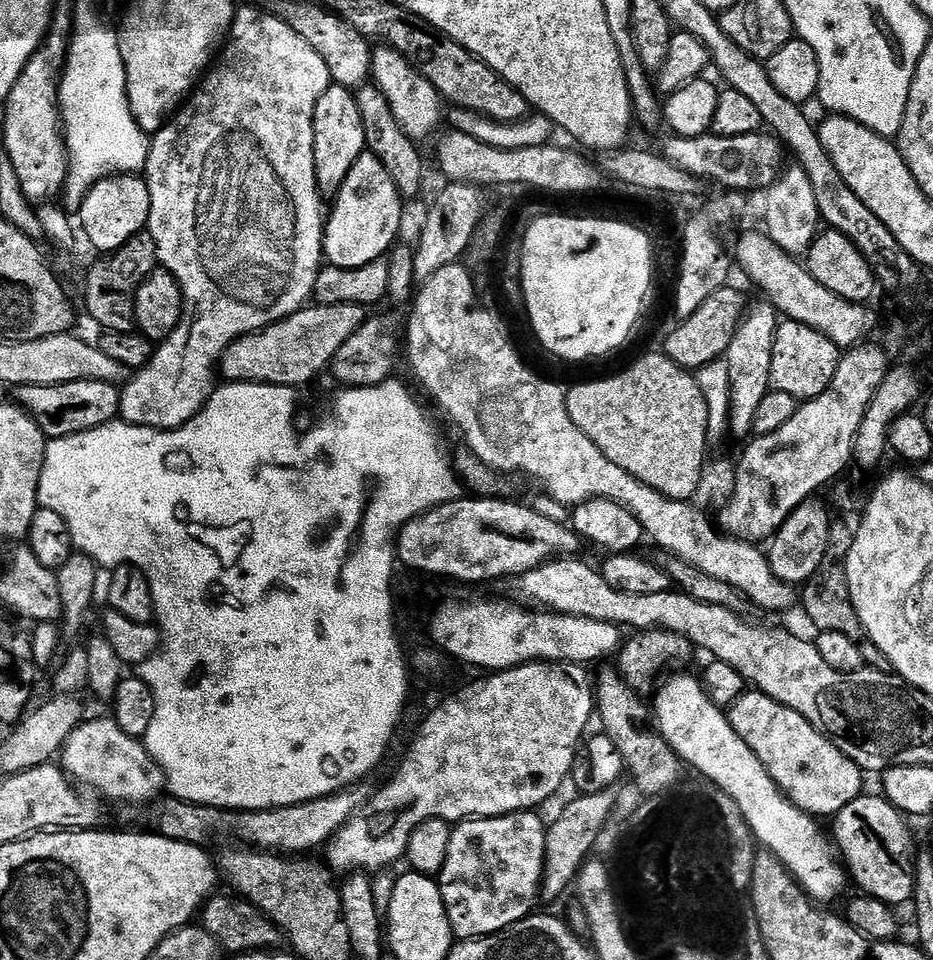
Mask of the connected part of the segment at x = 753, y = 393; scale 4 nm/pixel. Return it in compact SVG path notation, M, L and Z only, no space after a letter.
M762 302L747 309L741 320L736 336L730 342L726 353L726 363L730 370L730 428L734 433L744 436L752 432L754 414L758 414L758 406L762 398L772 387L770 382L770 362L774 354L774 338L778 313L769 302Z

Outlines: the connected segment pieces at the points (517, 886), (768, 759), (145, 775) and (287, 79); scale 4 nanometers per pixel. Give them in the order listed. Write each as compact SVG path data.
M532 810L522 812L511 812L509 816L490 816L487 818L469 818L459 821L452 829L452 837L450 838L450 850L446 850L446 862L442 866L438 877L440 885L440 893L442 894L442 902L446 906L446 914L448 921L452 927L453 937L457 941L461 940L478 940L482 936L494 936L503 934L507 928L518 923L519 920L525 920L527 916L533 915L536 899L539 901L542 896L542 881L544 878L544 855L546 854L546 838L548 830L545 821L540 821L536 817L537 813Z
M745 691L731 708L727 709L732 729L754 750L758 762L766 766L772 781L781 792L813 818L835 817L850 802L854 802L865 791L865 773L823 732L794 710L779 704L765 692Z
M85 719L64 744L62 768L77 785L85 784L116 804L148 804L166 788L164 772L137 737L126 734L115 719Z
M241 7L232 20L232 31L228 33L226 43L223 45L224 53L218 56L221 64L217 63L199 81L198 87L187 97L186 103L179 109L178 115L169 119L168 123L151 137L148 146L148 161L144 163L142 169L143 179L148 181L150 190L150 218L146 230L154 238L159 267L174 274L174 278L180 283L180 289L184 295L184 313L174 334L166 337L153 351L152 361L139 369L133 375L136 377L132 381L129 379L123 385L120 394L119 419L125 424L137 424L143 428L161 430L171 430L188 424L204 409L204 405L218 387L218 365L221 363L224 351L234 341L249 336L251 332L262 332L271 324L292 316L313 299L316 279L324 260L324 226L326 223L325 197L320 190L314 162L314 138L316 137L314 110L318 98L322 98L322 94L326 94L326 90L332 84L332 75L322 54L318 54L318 50L314 50L314 46L310 46L310 42L306 42L306 38L302 38L302 34L298 34L298 30L291 28L287 20L279 15L276 16L271 16L268 12L259 12L256 8Z

